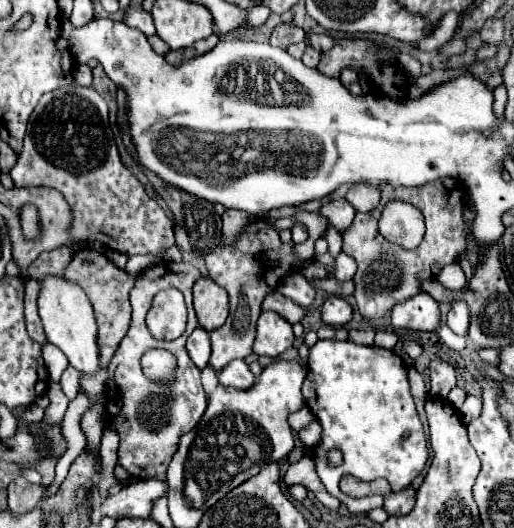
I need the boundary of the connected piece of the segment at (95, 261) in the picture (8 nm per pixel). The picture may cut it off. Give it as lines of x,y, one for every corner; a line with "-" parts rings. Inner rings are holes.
81,249
73,255
73,261
65,269
63,277
71,283
77,283
87,293
87,297
91,299
93,309
95,309
95,319
97,319
97,325
99,325
99,333
97,333
99,351
103,355
103,371
99,371
99,375
95,375
95,379
81,379
81,389
85,393
89,393
95,401
99,401
103,397
105,383
107,383
107,363
111,361
111,355
115,353
115,347
119,347
123,335
127,333
127,323
131,319
129,291
135,285
135,275
129,275
123,269
111,265
111,261
105,255
101,255
99,251

